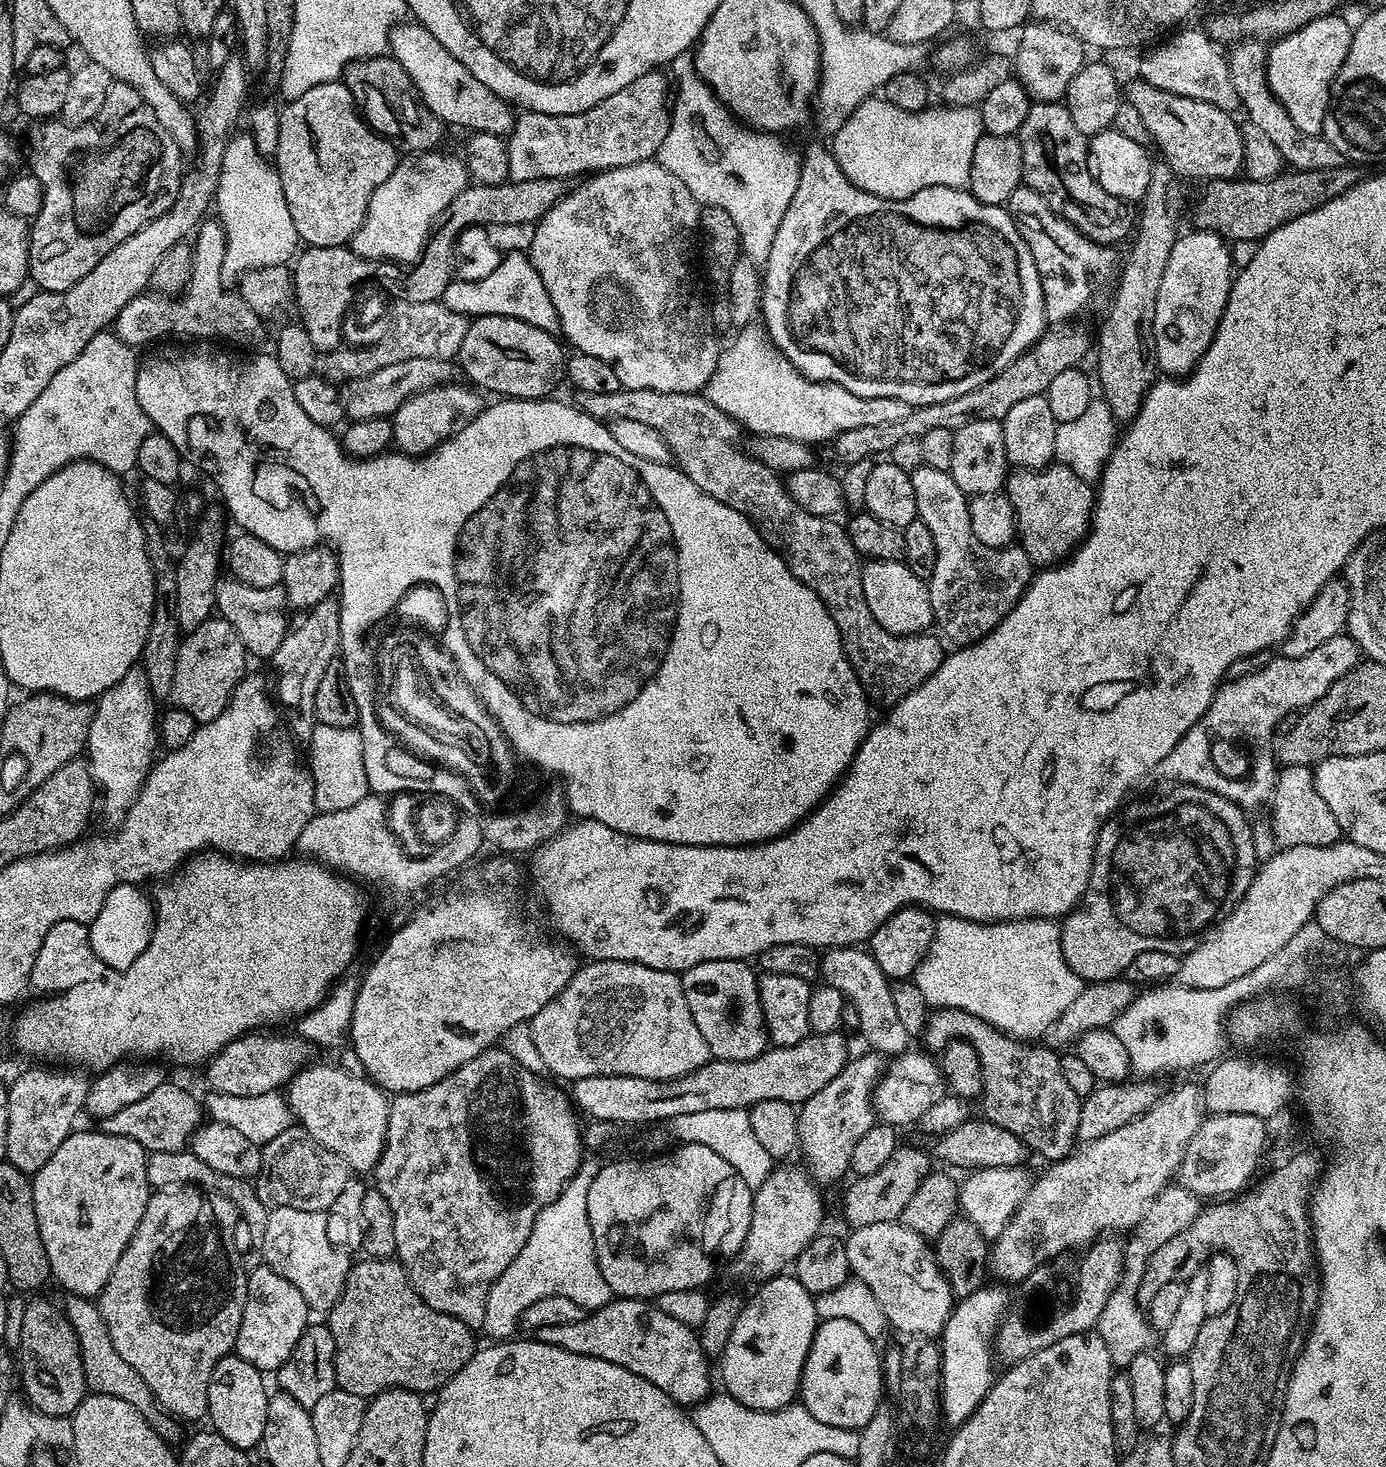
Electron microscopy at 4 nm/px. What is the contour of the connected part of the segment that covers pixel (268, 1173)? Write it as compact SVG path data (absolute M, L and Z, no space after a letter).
M289 1126L270 1143L263 1145L260 1154L260 1172L254 1177L258 1202L271 1210L293 1208L326 1213L337 1196L342 1194L350 1178L346 1161L338 1158L334 1150L326 1150L314 1134L299 1126Z

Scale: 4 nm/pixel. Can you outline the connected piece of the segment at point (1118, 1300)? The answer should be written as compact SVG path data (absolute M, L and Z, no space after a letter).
M1173 1182L1164 1188L1158 1198L1146 1210L1136 1227L1131 1229L1129 1240L1124 1244L1124 1269L1122 1279L1110 1294L1102 1314L1098 1318L1095 1331L1099 1332L1102 1342L1106 1342L1106 1350L1110 1350L1110 1358L1117 1369L1127 1369L1128 1364L1134 1362L1134 1358L1145 1355L1152 1344L1154 1329L1148 1323L1145 1309L1136 1303L1136 1285L1140 1284L1142 1274L1146 1274L1146 1262L1169 1238L1174 1238L1178 1230L1186 1230L1194 1218L1202 1211L1201 1197L1195 1196L1190 1190L1186 1190L1179 1182Z

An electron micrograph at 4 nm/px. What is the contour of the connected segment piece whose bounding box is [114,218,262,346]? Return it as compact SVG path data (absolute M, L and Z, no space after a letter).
M208 218L195 229L192 247L192 273L184 291L175 298L159 294L141 294L135 296L116 315L114 331L122 342L139 346L148 344L151 340L160 340L163 336L189 336L192 342L220 342L216 340L229 340L232 344L248 344L260 332L261 317L245 302L239 291L222 284L222 262L226 254L227 236L219 219Z

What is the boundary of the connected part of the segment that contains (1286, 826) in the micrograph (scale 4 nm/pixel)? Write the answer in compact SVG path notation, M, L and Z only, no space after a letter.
M1289 764L1279 769L1276 787L1272 789L1270 805L1272 833L1280 848L1290 846L1326 846L1335 844L1342 833L1330 806L1322 799L1322 794L1314 786L1313 769L1306 764Z

